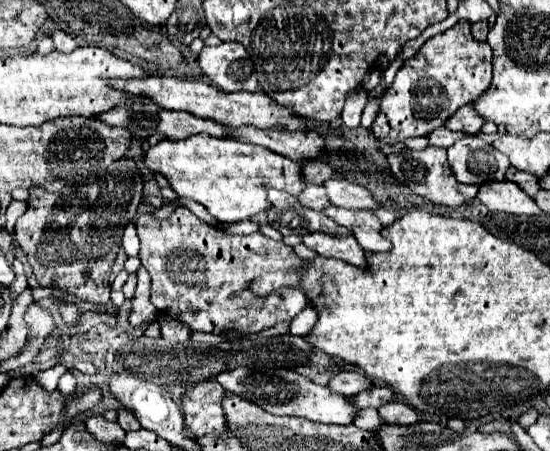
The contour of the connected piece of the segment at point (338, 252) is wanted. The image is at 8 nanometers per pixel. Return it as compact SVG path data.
M315 232L315 234L305 234L303 244L325 258L337 258L343 262L351 262L353 266L359 266L359 268L365 268L367 264L365 260L367 254L359 246L355 236L337 238L337 236L325 236L325 234Z

